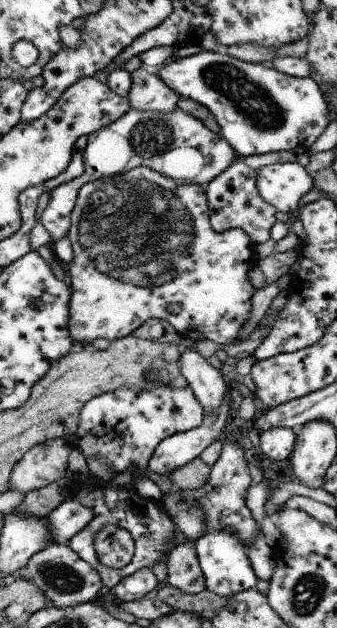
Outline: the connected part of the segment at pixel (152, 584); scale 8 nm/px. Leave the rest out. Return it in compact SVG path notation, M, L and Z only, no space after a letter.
M144 567L126 576L116 587L113 587L112 593L120 597L122 601L135 602L145 596L153 595L159 586L160 582L156 579L154 571Z

